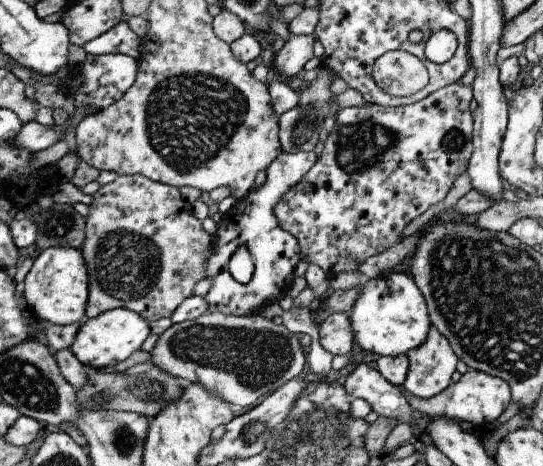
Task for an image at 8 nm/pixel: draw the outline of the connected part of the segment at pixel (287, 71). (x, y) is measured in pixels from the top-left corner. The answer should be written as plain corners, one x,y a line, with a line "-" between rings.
314,33
289,36
285,46
274,56
273,71
283,74
287,80
298,75
314,57
313,46
317,40

